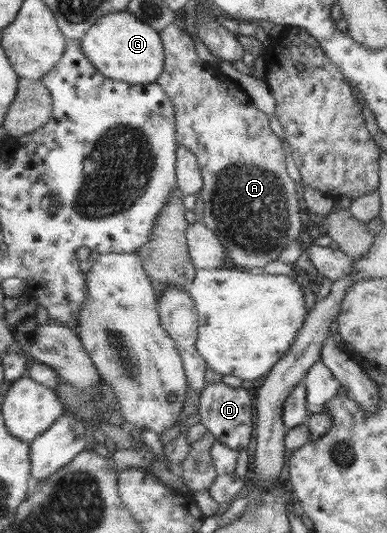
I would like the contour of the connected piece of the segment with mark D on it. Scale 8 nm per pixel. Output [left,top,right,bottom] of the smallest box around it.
[200,381,255,454]

